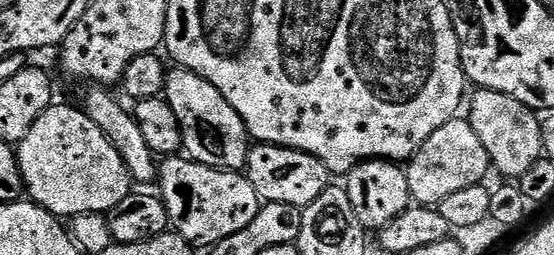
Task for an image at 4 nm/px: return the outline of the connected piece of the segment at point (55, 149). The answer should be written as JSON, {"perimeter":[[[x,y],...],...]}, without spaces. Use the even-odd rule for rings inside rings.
{"perimeter":[[[60,102],[50,104],[49,109],[35,122],[35,126],[27,130],[16,149],[28,199],[58,218],[92,212],[108,214],[130,194],[129,171],[123,158],[119,158],[119,150],[111,146],[107,134],[103,134],[103,130],[99,130],[99,126],[95,126],[95,122],[91,122],[91,118],[80,107],[72,108],[71,105]]]}

